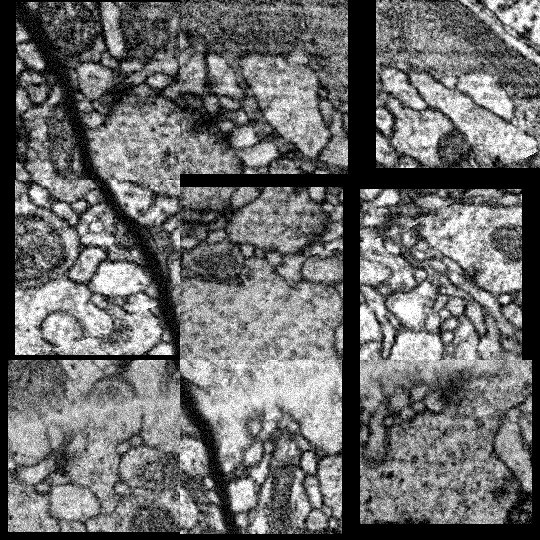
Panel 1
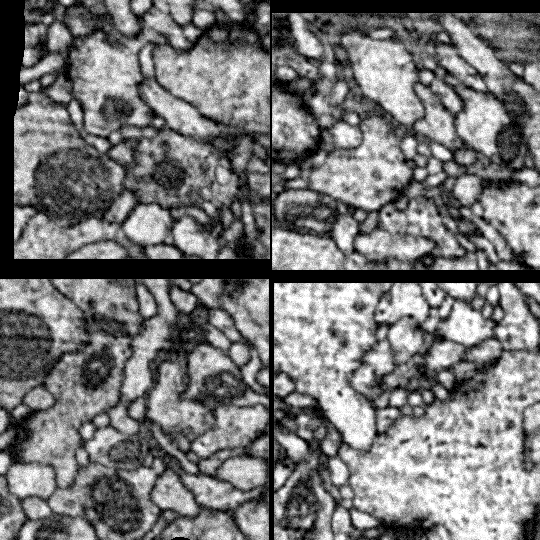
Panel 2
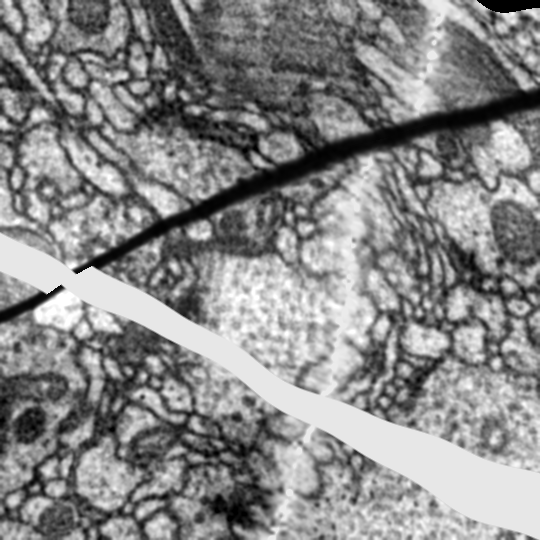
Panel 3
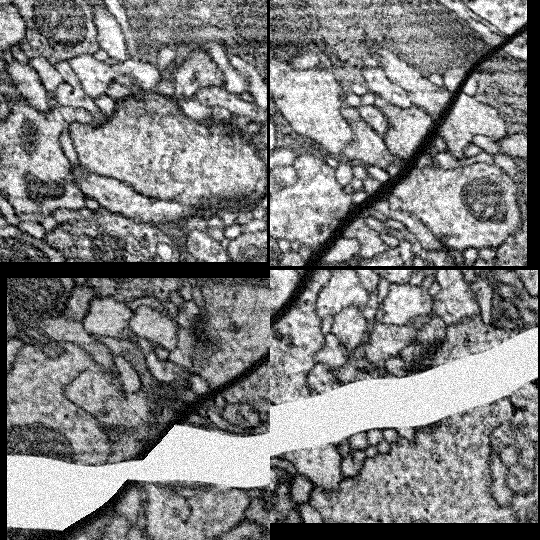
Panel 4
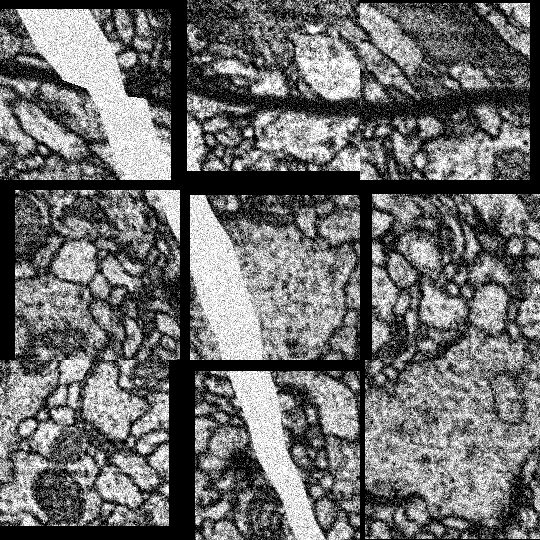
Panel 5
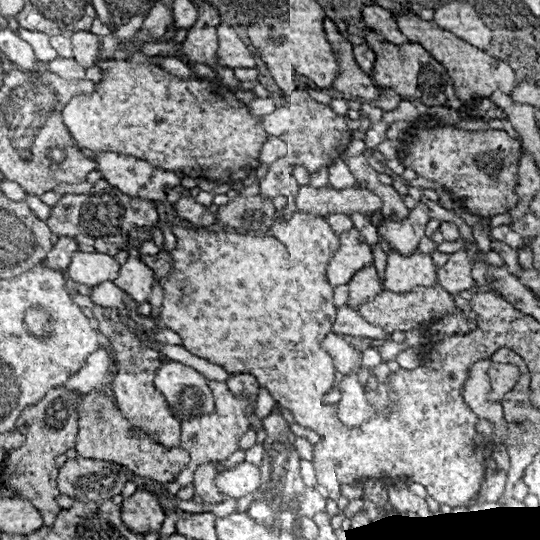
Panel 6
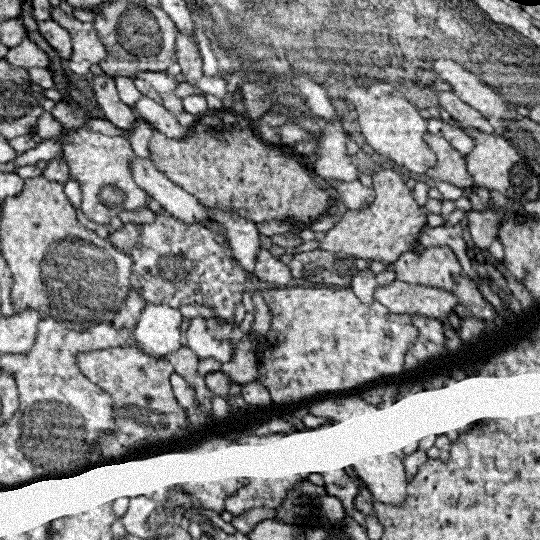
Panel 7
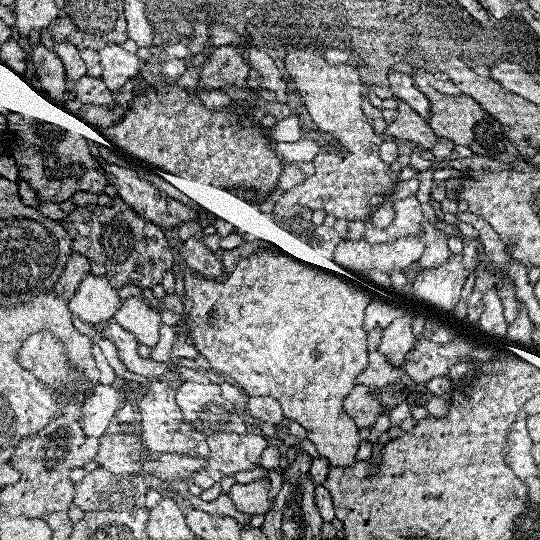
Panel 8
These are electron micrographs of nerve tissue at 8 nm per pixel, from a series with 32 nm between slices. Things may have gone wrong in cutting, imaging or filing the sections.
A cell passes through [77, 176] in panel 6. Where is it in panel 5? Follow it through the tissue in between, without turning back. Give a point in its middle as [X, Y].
[0, 140]

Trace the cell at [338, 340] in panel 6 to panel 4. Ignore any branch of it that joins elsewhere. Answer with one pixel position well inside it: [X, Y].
[319, 379]

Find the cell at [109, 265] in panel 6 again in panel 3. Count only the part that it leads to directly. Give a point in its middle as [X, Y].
[60, 307]

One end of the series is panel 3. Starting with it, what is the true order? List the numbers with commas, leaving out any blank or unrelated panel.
3, 5, 7, 2, 4, 8, 1, 6

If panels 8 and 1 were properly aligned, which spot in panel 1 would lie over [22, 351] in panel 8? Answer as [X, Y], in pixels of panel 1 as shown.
[41, 326]

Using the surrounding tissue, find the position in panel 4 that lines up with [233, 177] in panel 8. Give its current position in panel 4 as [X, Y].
[224, 189]

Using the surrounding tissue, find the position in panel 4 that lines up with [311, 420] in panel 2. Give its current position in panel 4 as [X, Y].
[276, 470]

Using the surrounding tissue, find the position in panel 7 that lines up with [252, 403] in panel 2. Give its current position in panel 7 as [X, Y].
[277, 431]

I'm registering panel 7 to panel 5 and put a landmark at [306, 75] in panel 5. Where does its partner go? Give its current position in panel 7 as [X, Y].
[371, 137]

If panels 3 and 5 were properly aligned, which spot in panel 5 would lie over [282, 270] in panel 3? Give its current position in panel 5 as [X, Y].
[303, 242]

